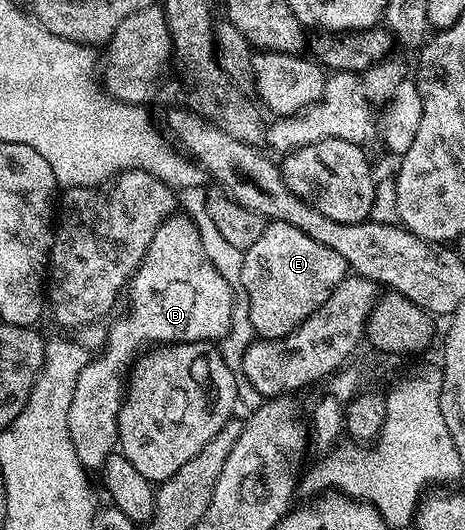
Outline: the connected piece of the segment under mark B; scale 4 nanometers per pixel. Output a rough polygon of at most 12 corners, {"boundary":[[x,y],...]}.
{"boundary":[[168,218],[90,357],[67,416],[100,471],[146,348],[216,343],[234,285],[189,218]]}

